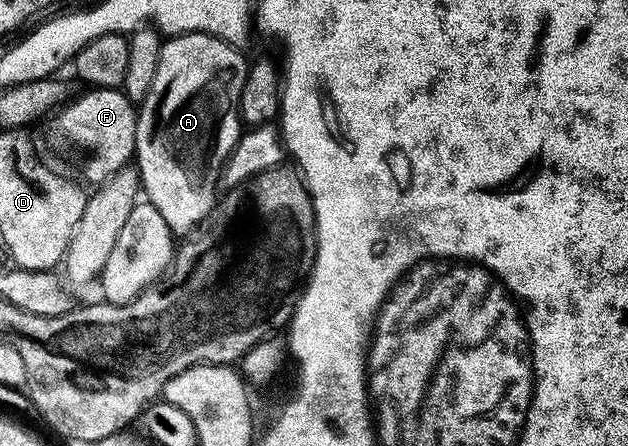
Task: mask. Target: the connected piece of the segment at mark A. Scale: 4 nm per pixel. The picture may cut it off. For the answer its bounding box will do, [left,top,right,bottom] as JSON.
[133,32,249,238]

